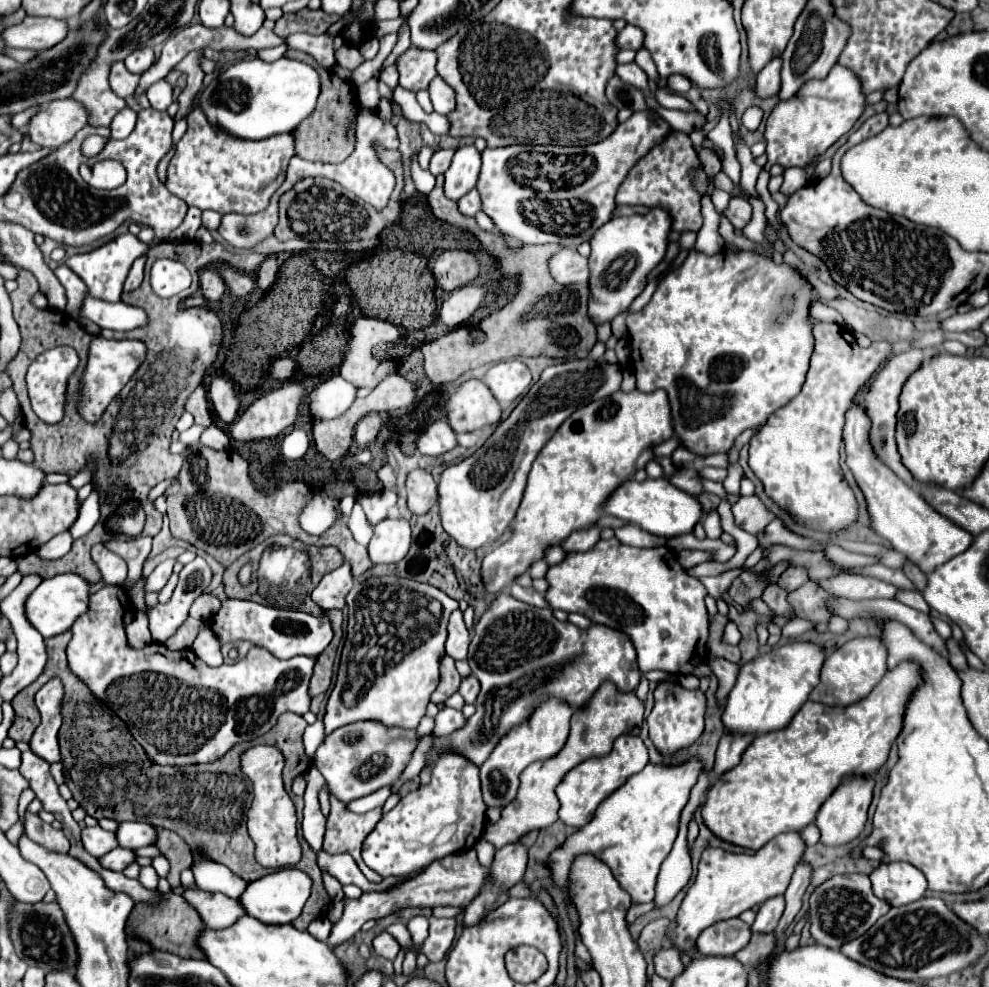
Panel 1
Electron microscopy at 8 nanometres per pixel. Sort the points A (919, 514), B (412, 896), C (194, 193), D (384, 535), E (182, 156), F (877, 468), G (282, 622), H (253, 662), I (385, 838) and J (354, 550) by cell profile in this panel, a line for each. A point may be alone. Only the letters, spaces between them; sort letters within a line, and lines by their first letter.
A F
B
C E
D
G
H
I
J

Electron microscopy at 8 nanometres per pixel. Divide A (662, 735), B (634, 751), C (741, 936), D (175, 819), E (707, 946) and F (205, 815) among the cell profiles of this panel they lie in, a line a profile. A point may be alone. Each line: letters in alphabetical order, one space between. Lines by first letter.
A
B
C E
D F

